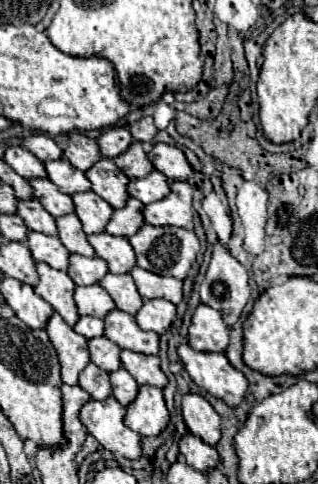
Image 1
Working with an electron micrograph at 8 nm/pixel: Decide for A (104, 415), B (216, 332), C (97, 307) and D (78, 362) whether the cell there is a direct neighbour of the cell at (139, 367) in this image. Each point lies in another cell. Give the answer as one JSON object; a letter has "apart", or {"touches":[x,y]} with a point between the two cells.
{"A":"apart","B":"apart","C":"apart","D":"apart"}

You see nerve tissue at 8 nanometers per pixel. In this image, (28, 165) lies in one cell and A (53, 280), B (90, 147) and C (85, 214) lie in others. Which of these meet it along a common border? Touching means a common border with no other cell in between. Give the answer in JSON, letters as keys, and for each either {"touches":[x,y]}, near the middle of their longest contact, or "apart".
{"A":"apart","B":"apart","C":"apart"}

